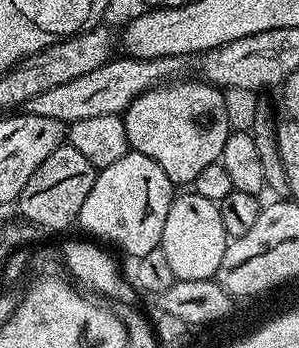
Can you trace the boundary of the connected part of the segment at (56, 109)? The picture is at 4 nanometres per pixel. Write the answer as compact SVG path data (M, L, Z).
M119 57L109 60L103 67L87 75L81 75L79 79L71 79L71 83L63 83L59 87L51 87L51 91L35 95L25 102L24 112L41 115L43 119L59 119L65 122L66 126L75 124L79 119L95 119L95 115L121 115L139 95L156 88L157 85L164 85L180 78L187 65L184 57Z

